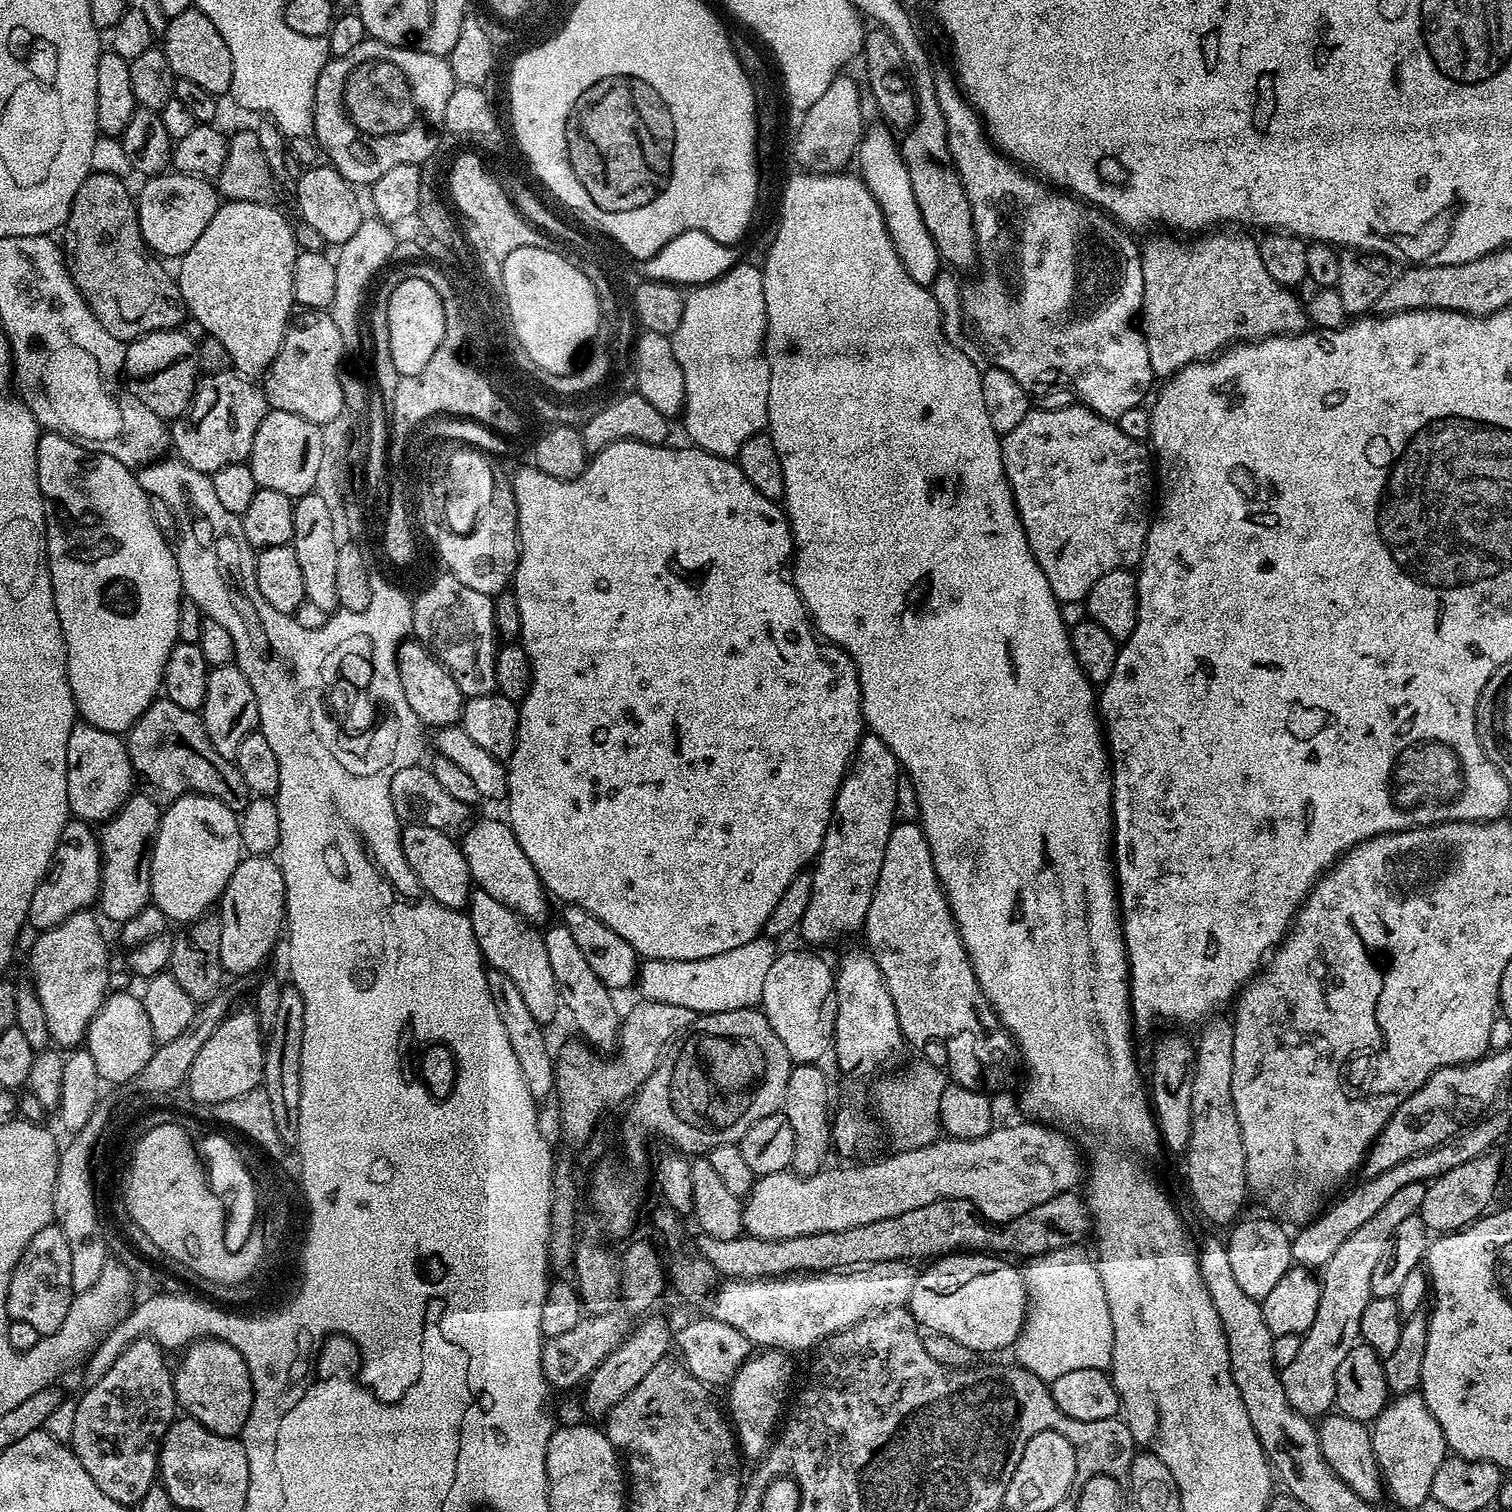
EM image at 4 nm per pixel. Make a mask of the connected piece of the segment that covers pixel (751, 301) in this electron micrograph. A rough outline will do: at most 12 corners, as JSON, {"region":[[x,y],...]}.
{"region":[[764,273],[687,293],[684,432],[739,457],[768,426]]}

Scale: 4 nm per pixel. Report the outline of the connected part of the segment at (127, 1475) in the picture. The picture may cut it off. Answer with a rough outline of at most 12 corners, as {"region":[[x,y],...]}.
{"region":[[130,1342],[76,1400],[72,1453],[114,1502],[157,1483],[178,1416],[165,1349]]}

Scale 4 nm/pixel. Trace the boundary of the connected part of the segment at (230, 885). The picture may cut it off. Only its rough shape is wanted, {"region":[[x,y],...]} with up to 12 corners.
{"region":[[245,855],[218,901],[225,973],[244,976],[286,924],[284,875]]}

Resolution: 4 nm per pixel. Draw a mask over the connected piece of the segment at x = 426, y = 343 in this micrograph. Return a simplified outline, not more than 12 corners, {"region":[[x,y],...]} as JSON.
{"region":[[406,278],[389,300],[390,357],[416,376],[444,337],[430,282]]}

